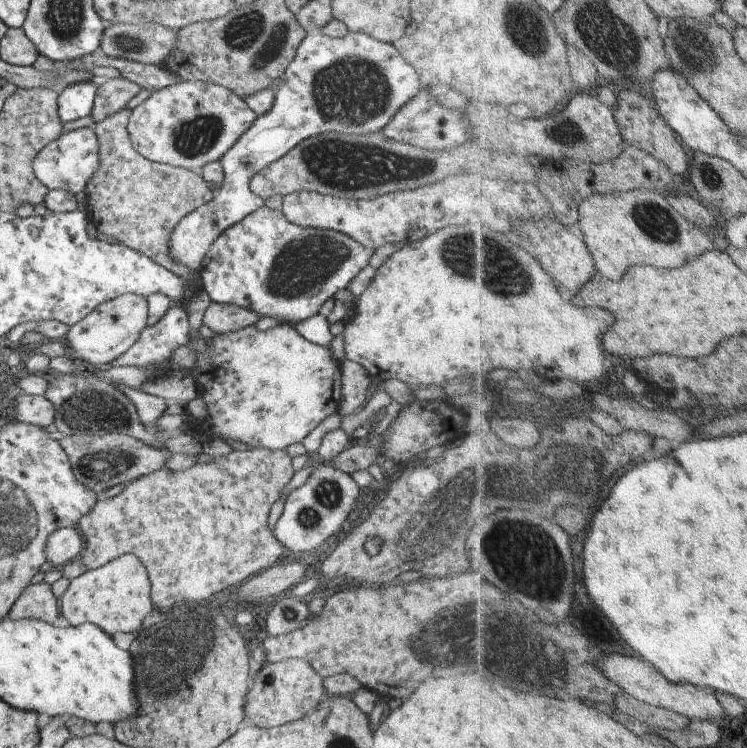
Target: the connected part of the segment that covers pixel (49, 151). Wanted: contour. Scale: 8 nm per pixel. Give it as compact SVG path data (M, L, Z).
M82 127L61 133L34 156L32 169L36 179L46 189L79 194L98 167L98 142L92 128Z

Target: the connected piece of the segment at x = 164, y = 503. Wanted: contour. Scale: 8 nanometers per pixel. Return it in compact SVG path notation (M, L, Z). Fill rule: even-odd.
M252 448L249 451L233 451L225 456L216 457L216 460L208 464L194 464L190 469L182 471L169 471L159 469L148 475L143 475L138 479L132 480L123 488L122 492L111 498L98 498L88 513L77 519L75 528L80 534L83 548L79 554L79 560L84 564L85 570L96 569L103 566L106 562L113 560L122 554L131 553L141 560L145 567L147 578L150 582L150 601L157 608L168 611L178 603L188 600L207 600L208 596L221 592L224 588L232 589L235 584L241 584L244 580L256 577L261 571L273 566L277 558L285 554L283 546L274 537L274 534L267 529L267 514L271 504L278 498L281 489L289 482L292 474L291 459L281 449Z

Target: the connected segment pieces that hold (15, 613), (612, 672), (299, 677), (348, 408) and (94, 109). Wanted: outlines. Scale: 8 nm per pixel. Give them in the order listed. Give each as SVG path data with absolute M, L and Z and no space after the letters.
M47 583L25 586L21 594L11 605L7 616L14 621L19 619L36 619L53 624L57 618L57 599L53 597Z
M603 652L596 660L595 666L605 677L611 678L617 686L620 686L621 690L651 706L675 710L675 712L681 712L690 719L704 721L725 716L723 706L719 704L719 700L707 688L697 688L695 684L687 684L687 682L683 682L683 684L671 682L669 684L667 680L663 680L665 676L655 666L651 666L649 662L645 662L639 656L623 656L623 654L605 654Z
M285 659L263 666L250 677L249 687L244 698L243 723L273 730L296 721L311 712L327 697L322 677L303 659Z
M343 359L340 362L340 406L338 414L348 415L359 406L369 406L369 388L372 379L358 362Z
M120 76L97 83L89 114L93 122L103 122L104 118L115 114L140 89L135 83Z

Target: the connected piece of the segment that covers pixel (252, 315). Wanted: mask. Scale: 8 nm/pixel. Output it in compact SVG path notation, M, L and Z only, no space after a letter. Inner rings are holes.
M211 301L202 315L202 323L213 333L226 333L254 325L260 316L252 310L231 303Z

